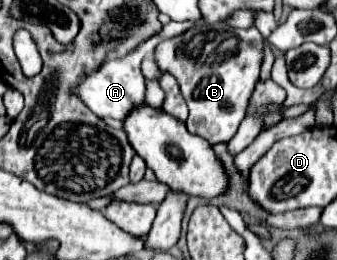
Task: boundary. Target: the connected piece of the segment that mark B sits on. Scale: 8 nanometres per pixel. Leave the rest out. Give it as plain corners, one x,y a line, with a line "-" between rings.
201,23
157,45
155,61
159,69
175,75
189,105
189,133
207,139
211,145
231,141
239,123
247,115
249,99
255,83
259,81
259,69
265,53
263,43
265,39
257,27
235,29
227,23

